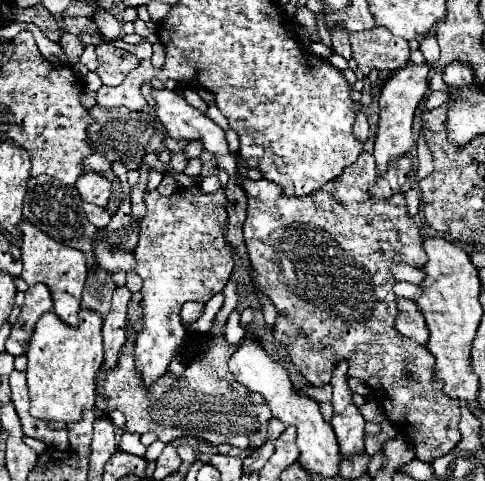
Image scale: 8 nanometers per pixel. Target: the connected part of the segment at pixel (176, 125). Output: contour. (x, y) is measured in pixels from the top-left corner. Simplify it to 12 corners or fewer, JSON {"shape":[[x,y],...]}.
{"shape":[[154,89],[172,139],[202,141],[218,169],[238,177],[222,127],[168,89]]}

